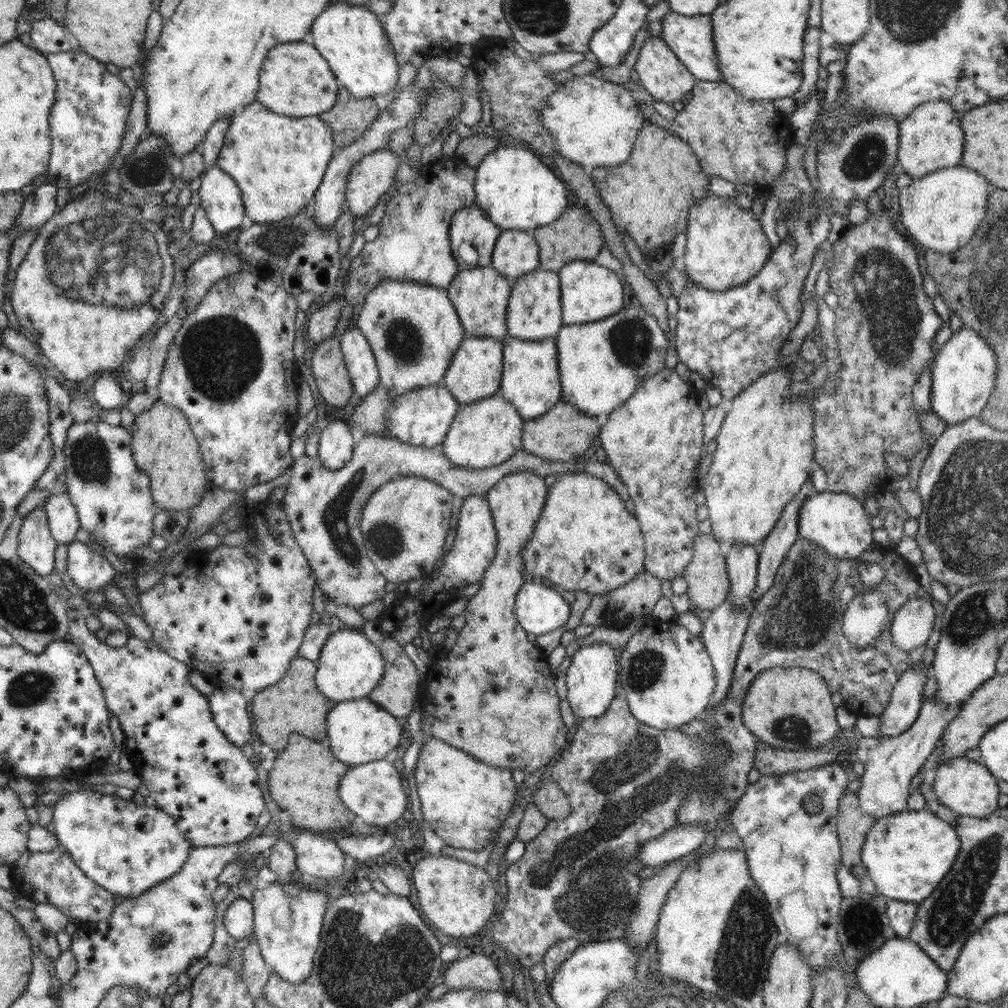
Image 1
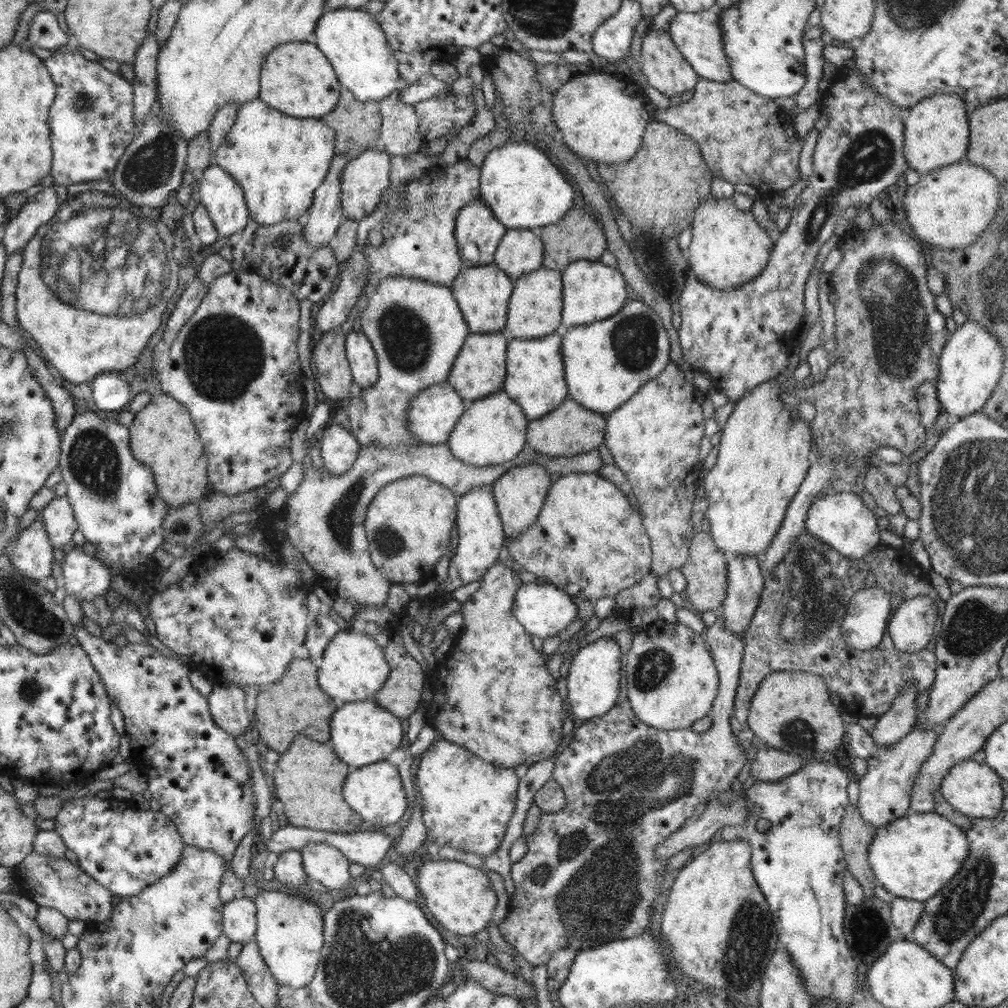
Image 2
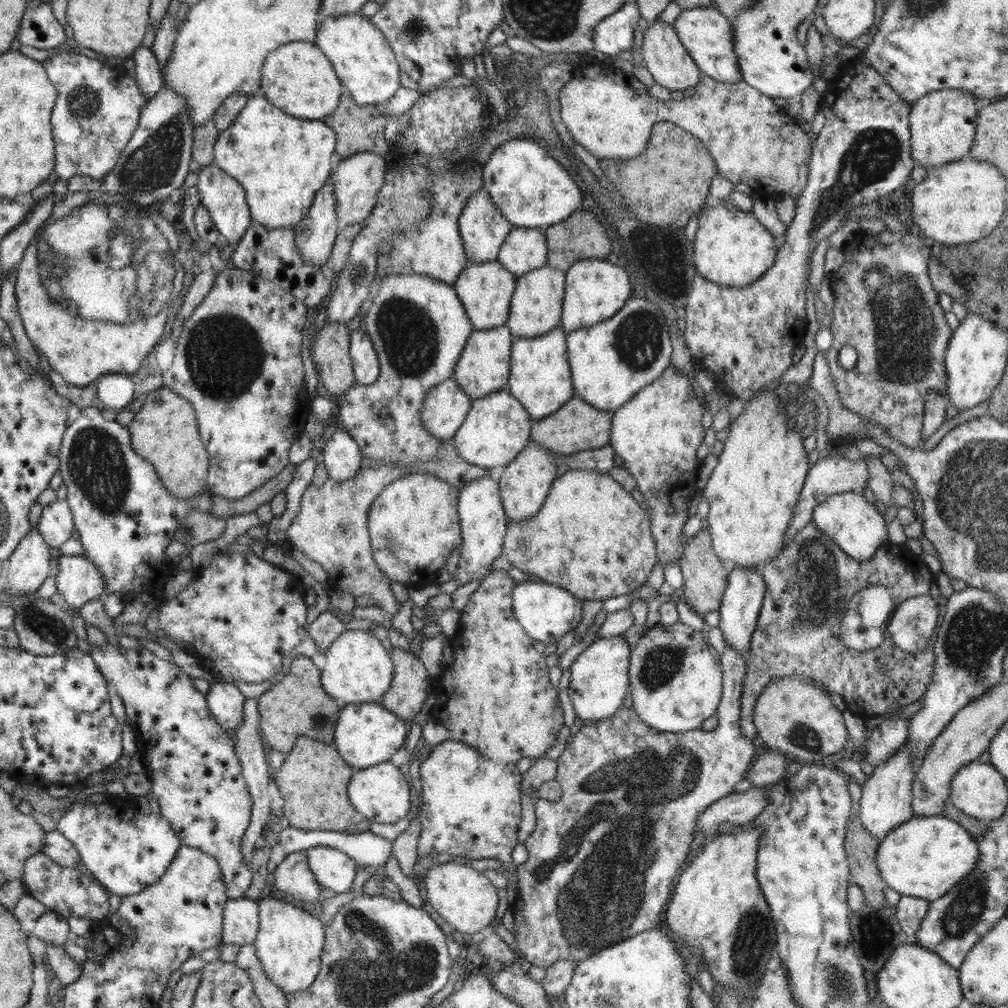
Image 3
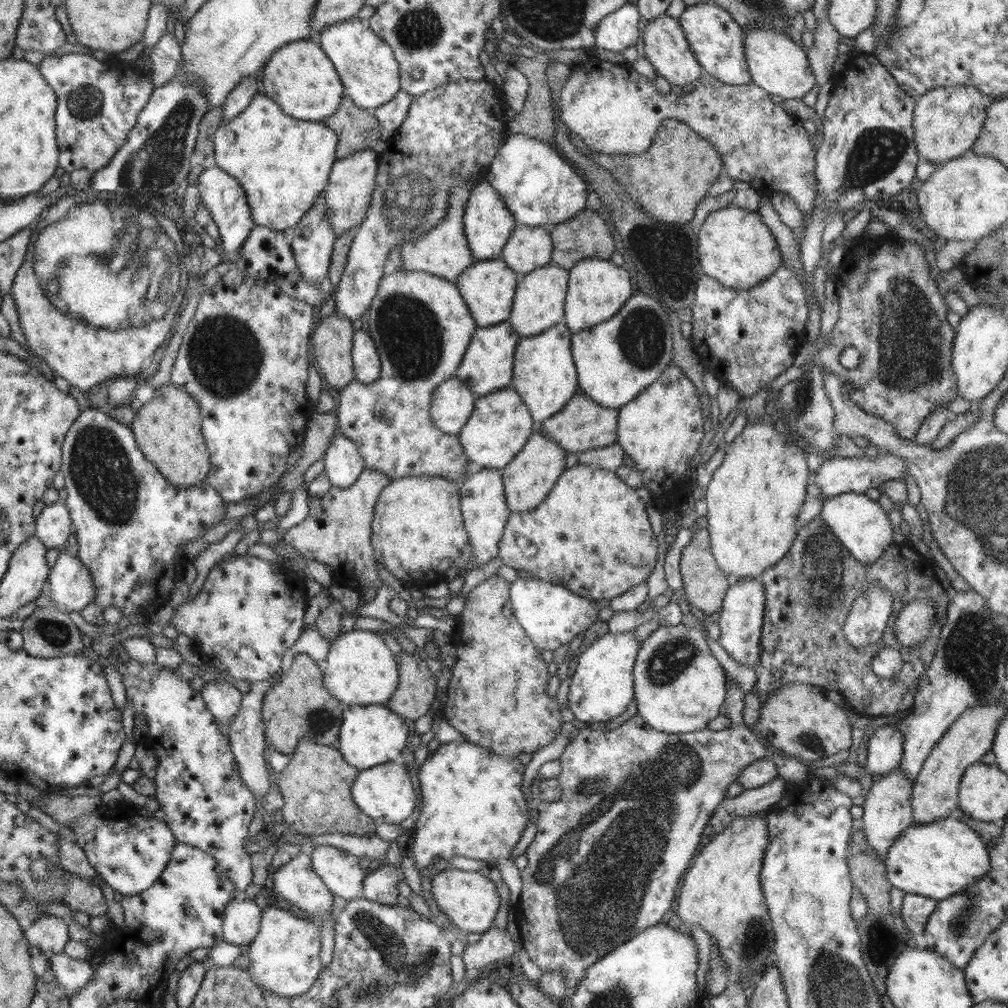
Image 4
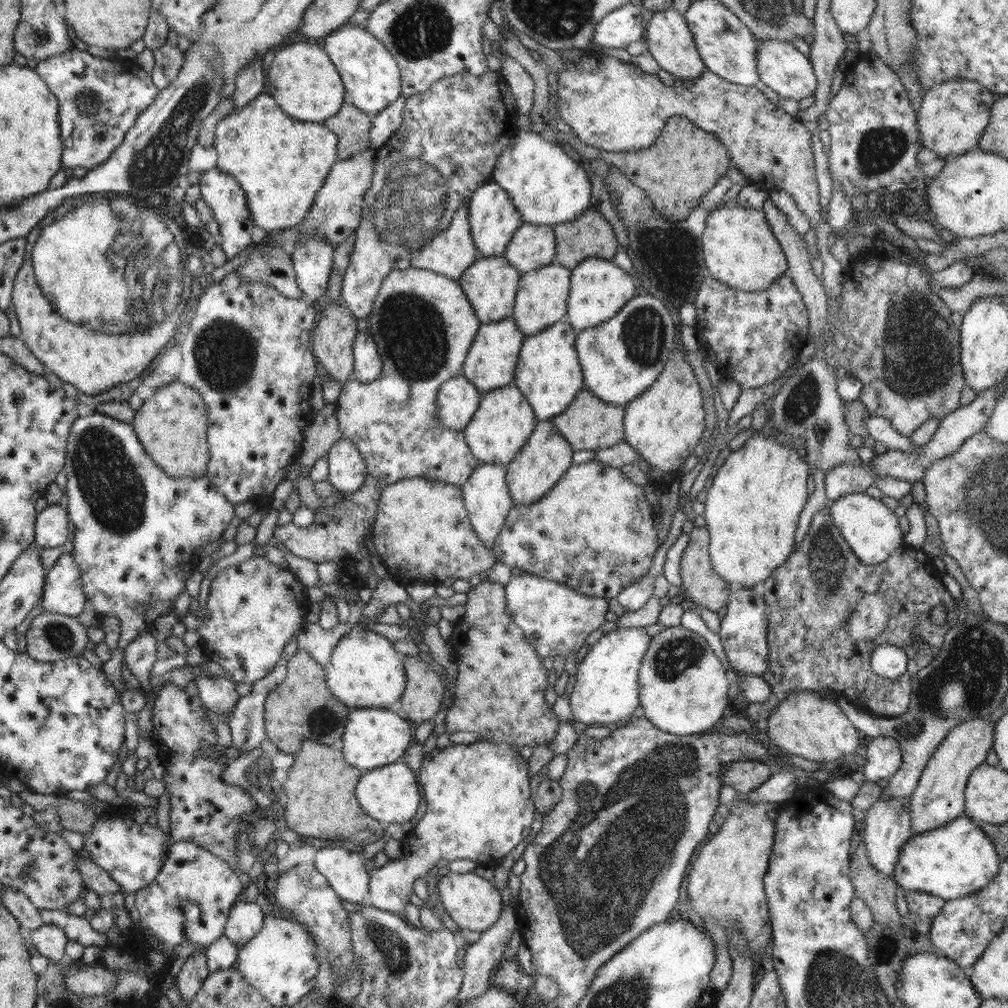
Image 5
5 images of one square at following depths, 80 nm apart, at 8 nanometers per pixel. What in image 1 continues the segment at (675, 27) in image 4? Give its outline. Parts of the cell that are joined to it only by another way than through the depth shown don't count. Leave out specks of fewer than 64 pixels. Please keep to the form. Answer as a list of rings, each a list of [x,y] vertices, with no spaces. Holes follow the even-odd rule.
[[[661,36],[646,38],[633,68],[638,73],[640,84],[650,93],[649,95],[656,101],[665,102],[671,106],[691,92],[698,81],[668,48]]]

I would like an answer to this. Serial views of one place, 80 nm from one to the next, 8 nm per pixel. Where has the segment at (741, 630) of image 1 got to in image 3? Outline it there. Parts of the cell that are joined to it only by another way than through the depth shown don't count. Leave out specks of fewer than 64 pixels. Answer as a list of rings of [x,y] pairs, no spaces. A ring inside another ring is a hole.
[[[707,628],[705,635],[709,646],[721,665],[723,676],[722,698],[716,710],[718,725],[714,730],[710,732],[684,731],[673,733],[659,731],[644,724],[636,711],[623,705],[611,717],[597,720],[594,726],[583,725],[578,733],[571,736],[560,758],[557,758],[555,781],[561,786],[563,793],[558,802],[535,801],[536,826],[523,845],[528,853],[527,861],[515,868],[517,893],[507,918],[508,926],[514,935],[515,941],[518,942],[520,952],[532,965],[542,966],[546,969],[554,964],[556,959],[566,959],[575,966],[580,959],[588,958],[596,951],[611,947],[645,930],[654,929],[660,912],[664,910],[666,902],[670,900],[670,892],[672,892],[670,884],[682,872],[681,868],[686,862],[686,855],[695,842],[695,826],[699,814],[703,813],[710,804],[733,792],[734,786],[744,778],[750,764],[761,751],[762,747],[757,740],[748,740],[742,734],[739,723],[740,706],[742,706],[740,698],[742,698],[743,680],[746,672],[745,660],[732,645],[725,642],[724,636],[718,628]]]

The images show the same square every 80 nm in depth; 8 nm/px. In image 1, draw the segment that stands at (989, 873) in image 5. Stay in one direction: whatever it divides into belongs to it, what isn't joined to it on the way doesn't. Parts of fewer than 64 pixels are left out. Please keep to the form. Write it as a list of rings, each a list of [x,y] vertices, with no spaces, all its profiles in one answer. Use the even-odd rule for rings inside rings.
[[[904,809],[875,820],[865,834],[861,861],[876,890],[887,900],[921,903],[940,884],[960,853],[959,836],[951,823],[940,820],[929,809]]]

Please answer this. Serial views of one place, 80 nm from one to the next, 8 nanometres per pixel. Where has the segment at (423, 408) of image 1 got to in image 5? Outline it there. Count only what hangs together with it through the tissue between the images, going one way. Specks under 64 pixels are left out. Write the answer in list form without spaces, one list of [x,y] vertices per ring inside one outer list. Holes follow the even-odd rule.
[[[464,375],[449,378],[439,386],[436,417],[446,428],[462,431],[478,410],[481,396]]]

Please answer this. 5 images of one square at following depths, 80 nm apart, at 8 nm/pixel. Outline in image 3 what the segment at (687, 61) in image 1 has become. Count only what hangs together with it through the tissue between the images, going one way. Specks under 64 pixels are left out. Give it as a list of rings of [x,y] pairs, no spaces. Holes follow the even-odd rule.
[[[715,6],[681,10],[673,27],[682,46],[706,77],[724,83],[742,82],[740,67],[733,49],[733,26]]]

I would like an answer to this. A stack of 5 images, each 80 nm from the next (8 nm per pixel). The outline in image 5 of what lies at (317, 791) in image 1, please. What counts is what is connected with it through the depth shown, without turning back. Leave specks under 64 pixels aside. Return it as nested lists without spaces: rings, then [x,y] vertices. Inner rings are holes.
[[[311,740],[302,742],[296,753],[294,764],[288,770],[288,780],[286,780],[286,784],[283,784],[284,794],[288,796],[286,814],[284,814],[288,824],[280,825],[305,838],[314,836],[314,838],[332,841],[334,841],[334,838],[340,838],[340,841],[349,841],[360,847],[370,846],[383,837],[387,824],[369,816],[360,806],[355,795],[355,788],[364,770],[347,763],[342,756],[342,751],[334,750],[333,747],[326,744],[312,742]]]

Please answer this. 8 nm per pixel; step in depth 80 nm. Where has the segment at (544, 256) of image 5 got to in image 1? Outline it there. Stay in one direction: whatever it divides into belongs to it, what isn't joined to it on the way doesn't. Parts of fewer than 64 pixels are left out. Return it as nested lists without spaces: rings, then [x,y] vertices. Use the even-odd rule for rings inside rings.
[[[502,231],[493,248],[491,266],[511,281],[538,269],[539,248],[531,231]]]

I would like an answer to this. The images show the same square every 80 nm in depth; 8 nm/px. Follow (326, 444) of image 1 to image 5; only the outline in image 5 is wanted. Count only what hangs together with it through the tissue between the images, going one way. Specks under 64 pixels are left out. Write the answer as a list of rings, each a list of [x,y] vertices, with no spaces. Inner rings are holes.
[[[346,438],[336,441],[327,454],[330,484],[340,493],[355,493],[366,480],[367,466],[359,450]]]

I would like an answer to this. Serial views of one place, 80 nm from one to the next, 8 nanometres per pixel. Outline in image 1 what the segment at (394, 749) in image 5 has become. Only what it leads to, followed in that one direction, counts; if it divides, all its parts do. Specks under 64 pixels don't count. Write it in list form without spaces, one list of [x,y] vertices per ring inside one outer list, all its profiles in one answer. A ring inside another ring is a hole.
[[[367,698],[334,704],[328,712],[326,726],[332,753],[350,767],[384,759],[388,752],[398,746],[402,736],[402,727],[396,717]]]

